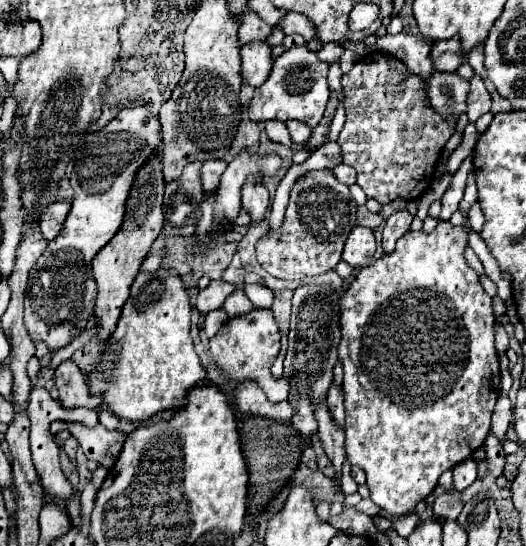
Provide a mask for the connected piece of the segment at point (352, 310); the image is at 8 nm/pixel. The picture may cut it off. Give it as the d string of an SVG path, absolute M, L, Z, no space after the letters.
M438 221L436 229L430 233L424 231L410 231L404 237L398 239L392 253L384 253L378 257L372 265L362 267L354 281L348 285L348 289L342 291L338 299L340 307L340 345L338 345L338 359L344 367L344 407L346 407L346 459L352 465L358 465L364 469L368 477L370 497L372 501L384 509L390 517L404 517L414 511L414 507L424 501L436 487L438 477L446 469L454 469L464 459L472 457L476 449L482 447L488 431L490 431L490 415L494 411L496 399L498 399L498 385L500 385L500 365L498 365L498 353L494 347L494 315L492 315L492 297L482 289L478 281L478 273L468 267L462 251L468 243L468 237L462 229L452 227L448 221Z

